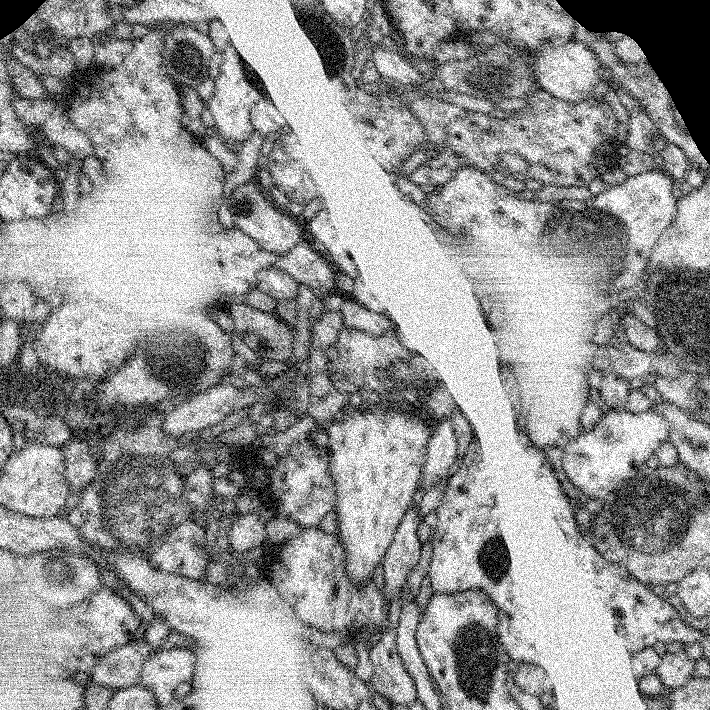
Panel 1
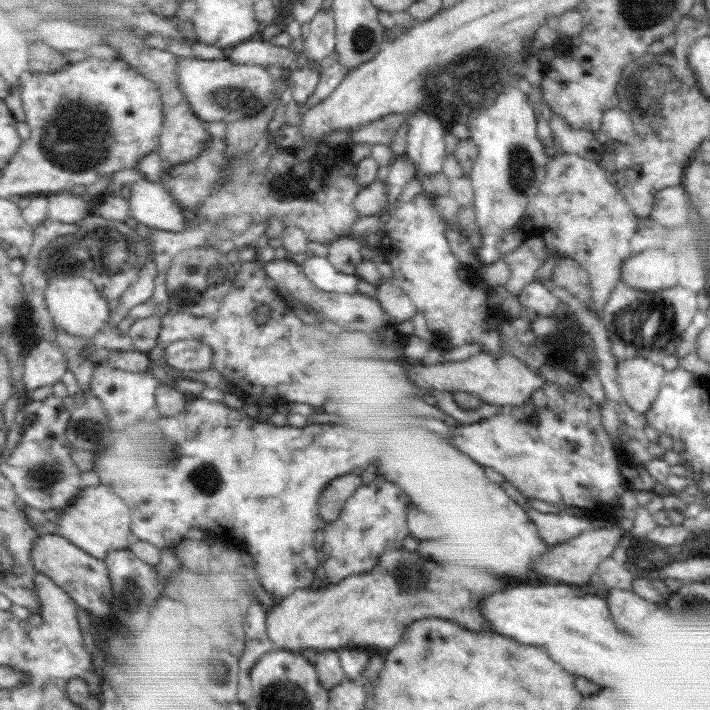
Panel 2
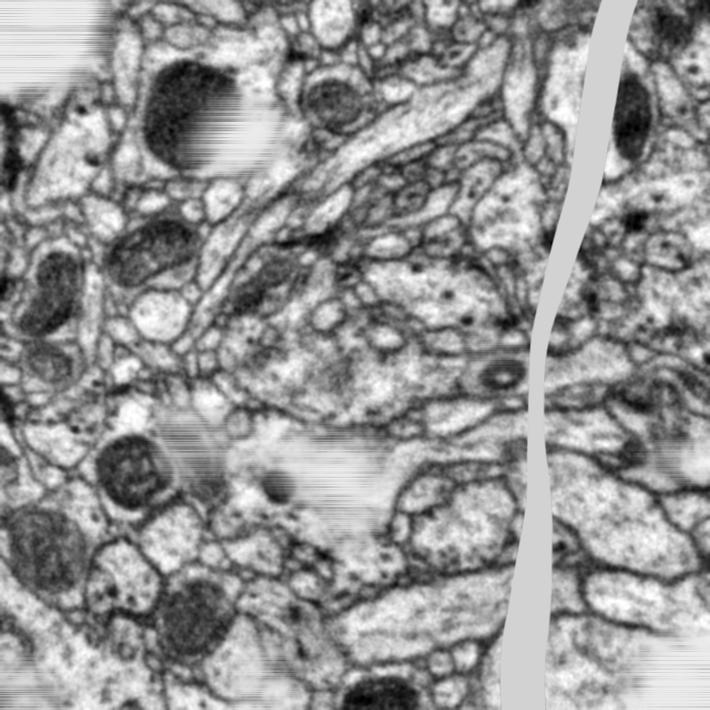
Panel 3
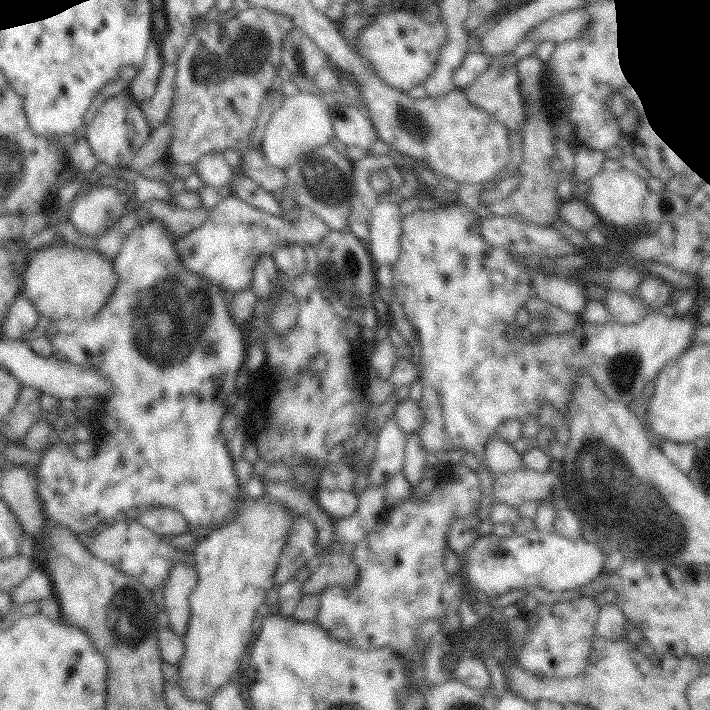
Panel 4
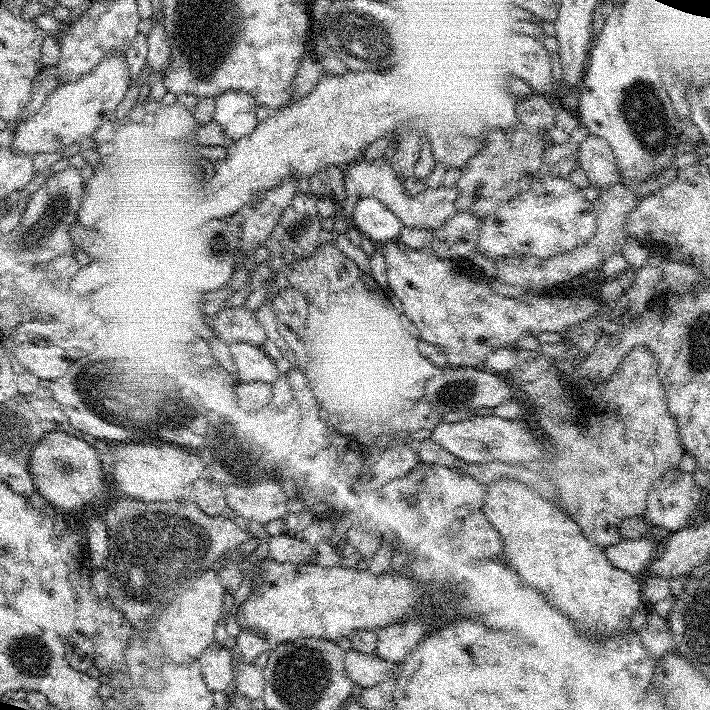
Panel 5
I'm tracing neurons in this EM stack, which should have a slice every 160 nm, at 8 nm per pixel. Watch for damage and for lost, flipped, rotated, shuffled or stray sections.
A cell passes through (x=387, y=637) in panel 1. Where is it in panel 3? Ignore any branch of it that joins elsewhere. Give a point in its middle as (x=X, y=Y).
(x=685, y=511)

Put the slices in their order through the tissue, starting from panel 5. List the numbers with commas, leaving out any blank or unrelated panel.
5, 3, 2, 4, 1

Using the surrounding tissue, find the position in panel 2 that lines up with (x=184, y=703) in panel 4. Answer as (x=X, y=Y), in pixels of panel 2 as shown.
(x=519, y=564)

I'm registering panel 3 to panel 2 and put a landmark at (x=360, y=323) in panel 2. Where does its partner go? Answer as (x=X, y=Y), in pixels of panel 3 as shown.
(x=447, y=310)

